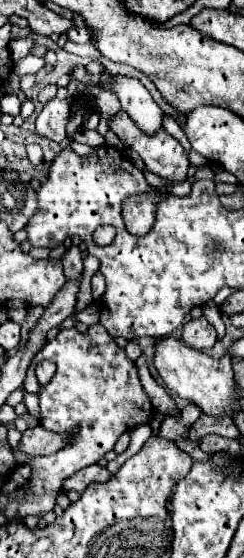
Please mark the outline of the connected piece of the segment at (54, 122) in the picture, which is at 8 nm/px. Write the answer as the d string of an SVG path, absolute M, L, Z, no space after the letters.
M55 97L53 101L49 101L43 111L37 117L37 135L53 139L57 143L67 139L67 123L69 123L69 101L61 101L59 97Z

